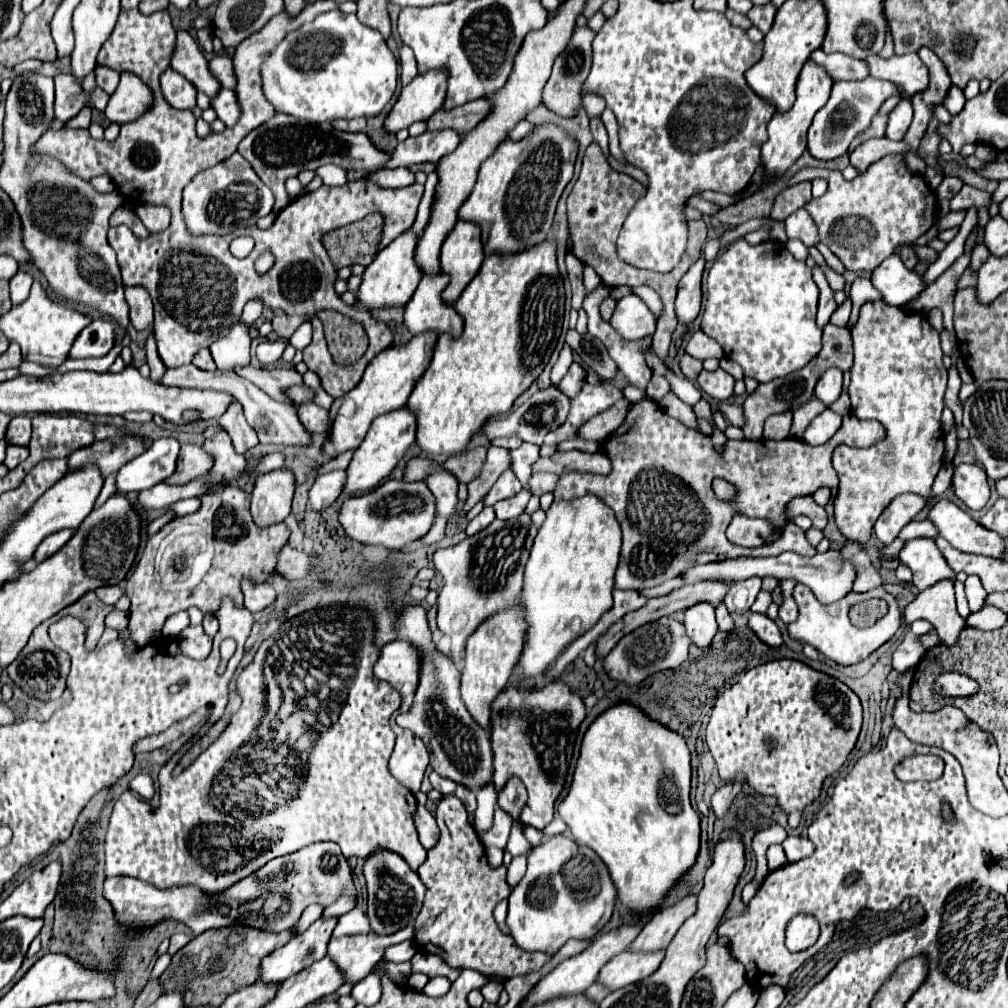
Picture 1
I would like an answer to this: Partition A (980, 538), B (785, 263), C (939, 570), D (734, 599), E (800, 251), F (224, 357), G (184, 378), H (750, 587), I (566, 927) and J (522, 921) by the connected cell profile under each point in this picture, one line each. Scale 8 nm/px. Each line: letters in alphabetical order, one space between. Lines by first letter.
A
B
C
D H
E
F
G
I J

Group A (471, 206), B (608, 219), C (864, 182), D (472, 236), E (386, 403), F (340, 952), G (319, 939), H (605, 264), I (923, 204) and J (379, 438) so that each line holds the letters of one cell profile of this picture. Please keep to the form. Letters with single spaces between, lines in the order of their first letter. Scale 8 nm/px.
A
B H
C I
D
E
F
G
J

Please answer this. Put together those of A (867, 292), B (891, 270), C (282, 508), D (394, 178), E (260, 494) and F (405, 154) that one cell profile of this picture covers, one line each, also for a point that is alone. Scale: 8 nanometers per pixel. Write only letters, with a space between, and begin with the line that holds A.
A
B
C E
D
F

